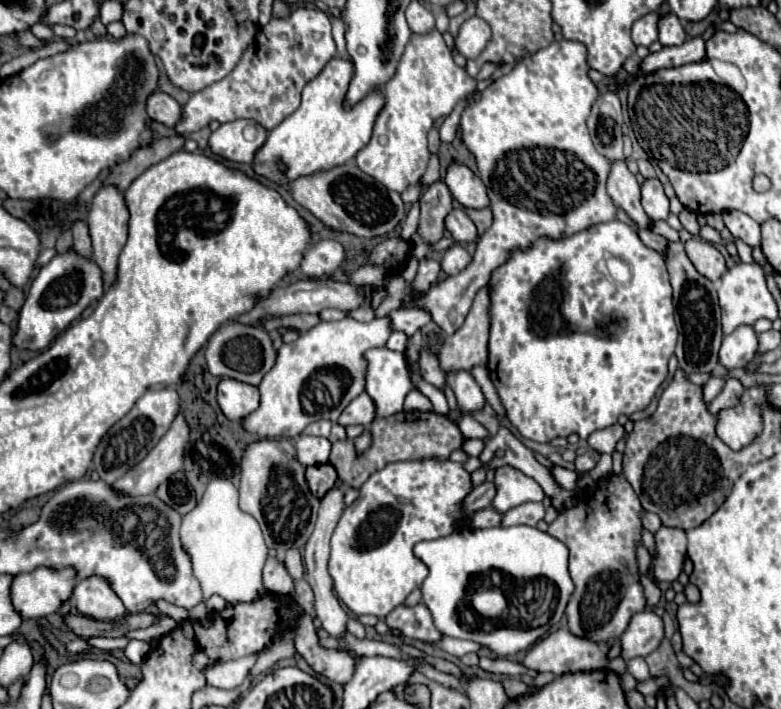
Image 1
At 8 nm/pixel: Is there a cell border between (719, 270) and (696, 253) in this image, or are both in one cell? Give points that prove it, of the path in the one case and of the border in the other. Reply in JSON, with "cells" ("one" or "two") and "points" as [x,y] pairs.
{"cells":"one","points":[[709,258]]}

